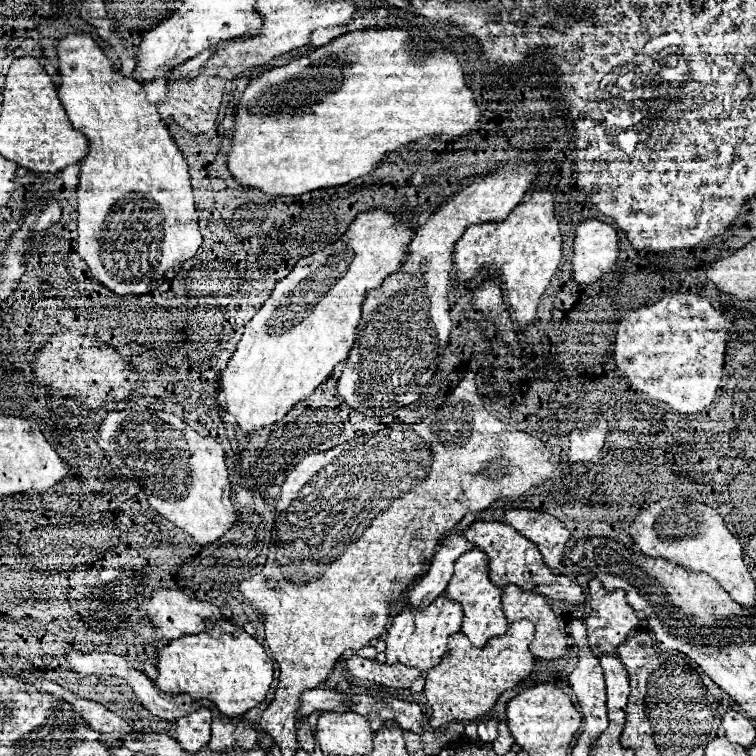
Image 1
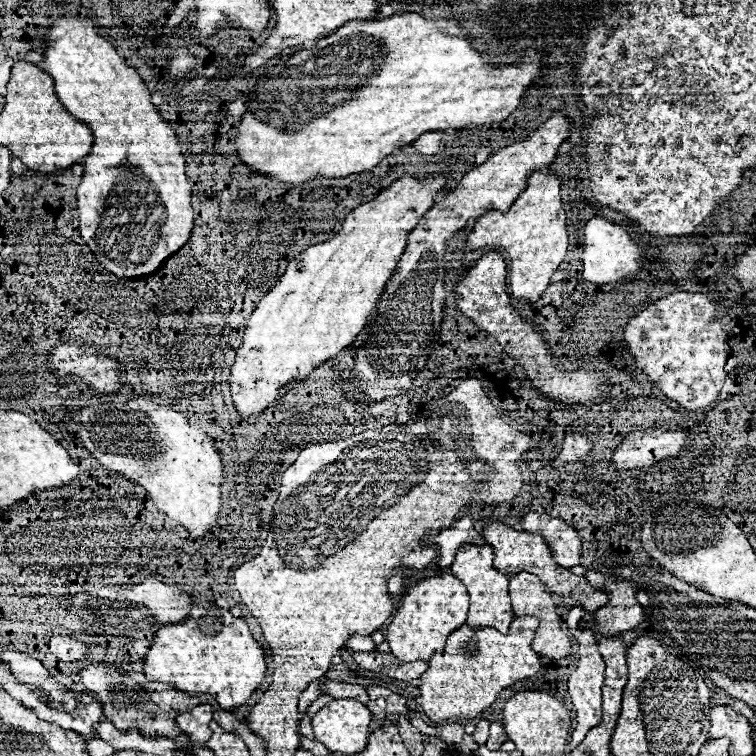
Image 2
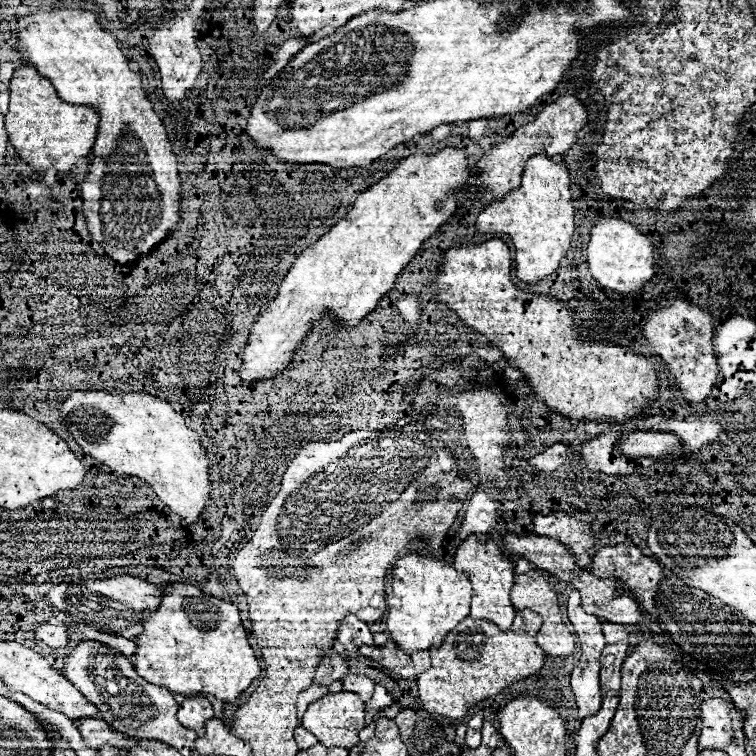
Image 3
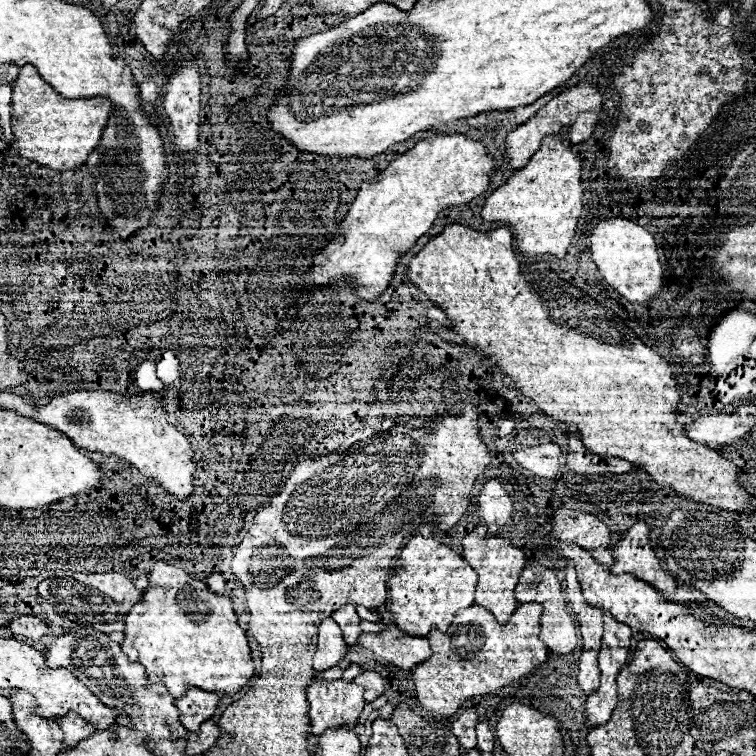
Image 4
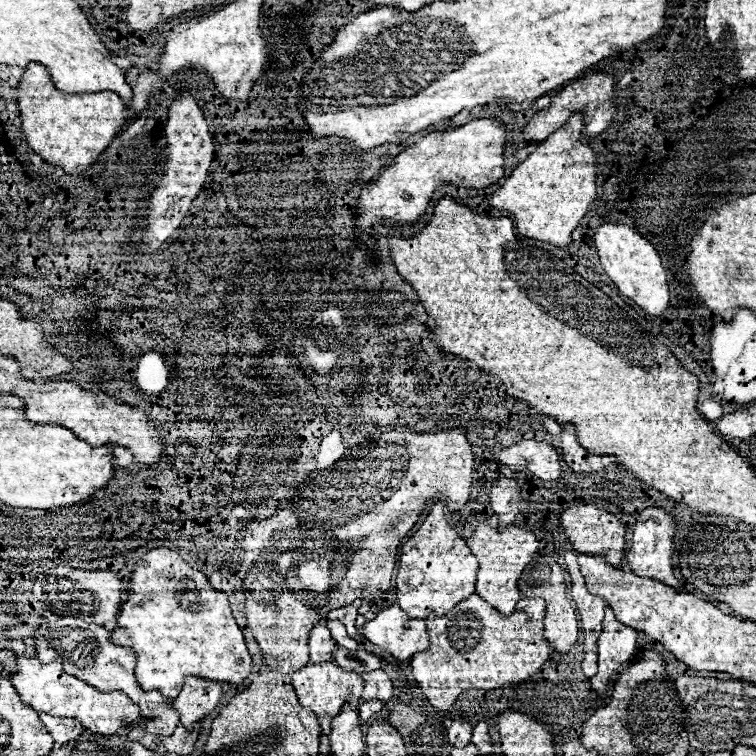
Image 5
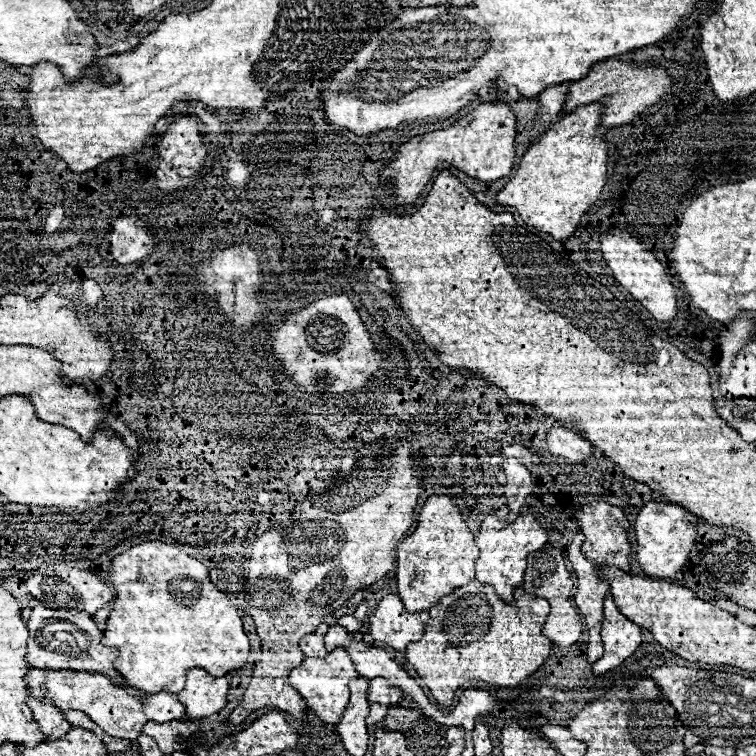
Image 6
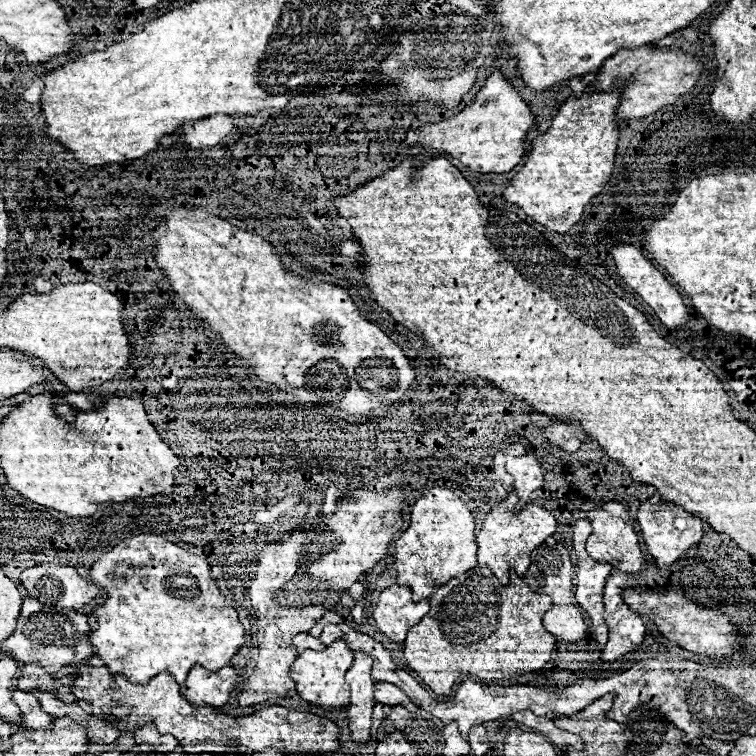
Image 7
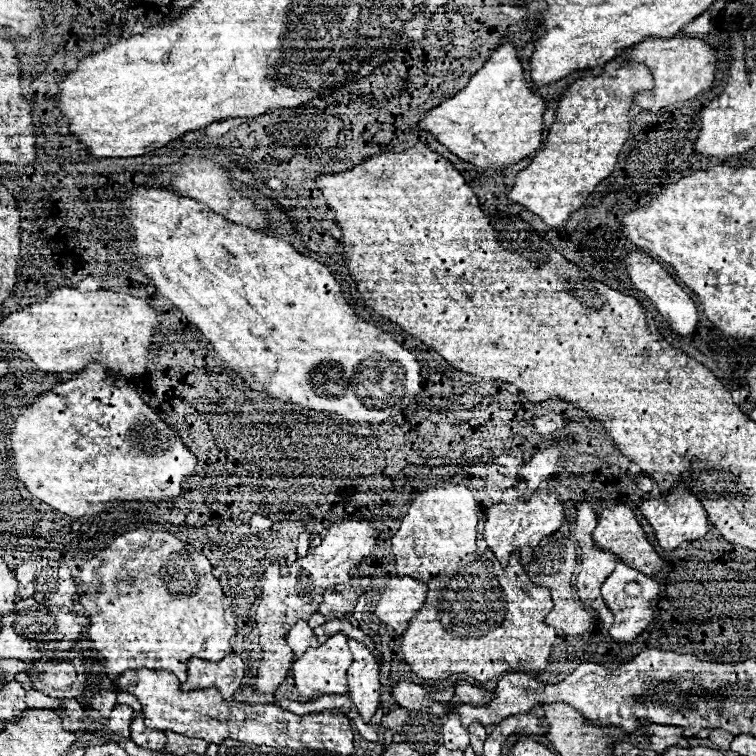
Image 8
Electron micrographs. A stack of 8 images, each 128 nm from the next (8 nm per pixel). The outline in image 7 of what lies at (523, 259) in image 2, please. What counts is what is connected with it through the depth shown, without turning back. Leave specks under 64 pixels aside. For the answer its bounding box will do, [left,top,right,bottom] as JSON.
[502,86,620,234]

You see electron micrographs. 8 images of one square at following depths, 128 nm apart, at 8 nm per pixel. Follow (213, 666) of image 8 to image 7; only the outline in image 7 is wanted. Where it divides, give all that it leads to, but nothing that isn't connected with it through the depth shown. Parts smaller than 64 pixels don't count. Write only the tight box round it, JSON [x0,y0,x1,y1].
[180,664,236,706]

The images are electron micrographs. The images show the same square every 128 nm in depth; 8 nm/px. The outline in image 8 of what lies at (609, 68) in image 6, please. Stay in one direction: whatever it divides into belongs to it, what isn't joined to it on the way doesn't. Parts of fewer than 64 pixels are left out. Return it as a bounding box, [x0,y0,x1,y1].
[626,38,716,112]

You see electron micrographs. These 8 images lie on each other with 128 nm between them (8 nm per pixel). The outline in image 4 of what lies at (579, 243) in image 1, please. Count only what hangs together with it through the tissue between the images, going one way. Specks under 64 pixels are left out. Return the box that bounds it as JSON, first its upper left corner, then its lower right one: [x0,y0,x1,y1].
[592,218,662,306]

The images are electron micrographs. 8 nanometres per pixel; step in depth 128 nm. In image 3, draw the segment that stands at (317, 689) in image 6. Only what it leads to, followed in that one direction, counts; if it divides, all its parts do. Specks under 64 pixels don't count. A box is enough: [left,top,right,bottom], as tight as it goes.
[302,692,366,748]

